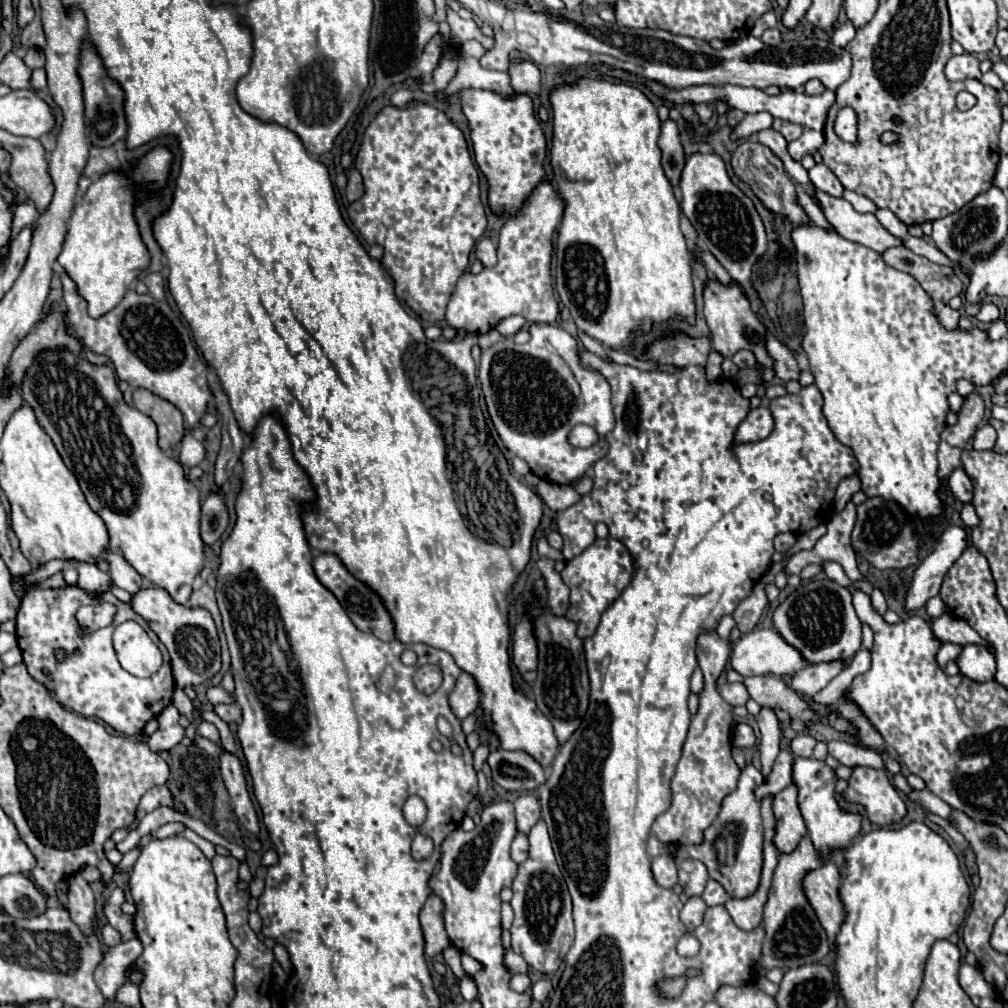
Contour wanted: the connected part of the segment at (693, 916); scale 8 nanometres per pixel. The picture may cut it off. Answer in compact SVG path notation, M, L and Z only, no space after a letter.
M693 896L685 902L685 906L681 908L681 922L689 932L693 932L703 922L705 910L707 910L707 904L699 896Z

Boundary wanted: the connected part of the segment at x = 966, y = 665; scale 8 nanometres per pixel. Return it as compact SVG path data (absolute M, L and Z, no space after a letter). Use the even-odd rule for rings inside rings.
M965 644L955 662L961 674L973 682L989 682L995 676L995 658L983 646Z

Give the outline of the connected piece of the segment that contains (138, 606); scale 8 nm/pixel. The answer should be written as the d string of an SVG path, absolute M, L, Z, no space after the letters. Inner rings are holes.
M143 588L131 600L133 610L147 620L171 656L171 668L177 688L207 684L221 670L221 648L215 622L205 608L177 604L163 588Z

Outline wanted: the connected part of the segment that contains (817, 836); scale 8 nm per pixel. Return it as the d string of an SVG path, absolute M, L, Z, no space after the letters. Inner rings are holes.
M795 758L793 760L793 782L799 790L797 802L799 802L799 810L803 814L805 826L807 826L817 850L825 852L823 858L831 858L835 850L847 848L853 842L853 838L859 834L861 816L841 812L841 808L835 800L837 776L833 774L833 770L825 762L815 760L815 758Z

